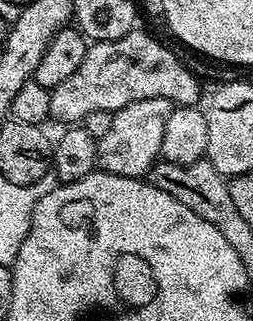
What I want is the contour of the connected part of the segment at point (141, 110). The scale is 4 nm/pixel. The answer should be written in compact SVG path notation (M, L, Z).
M148 97L113 111L111 127L98 138L97 167L106 174L145 177L161 157L164 127L173 107L172 102L162 97Z

